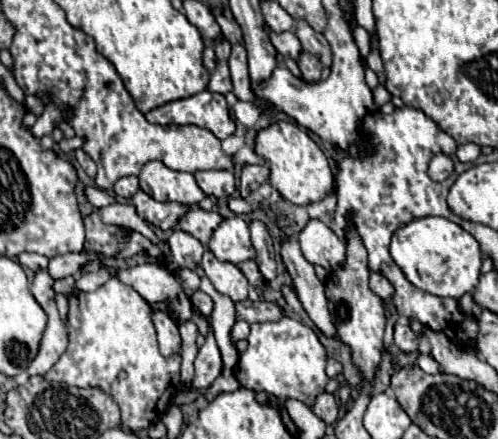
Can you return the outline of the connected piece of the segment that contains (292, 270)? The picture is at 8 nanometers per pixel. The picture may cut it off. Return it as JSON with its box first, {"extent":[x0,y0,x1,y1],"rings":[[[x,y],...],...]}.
{"extent":[281,242,337,338],"rings":[[[283,242],[281,244],[281,258],[287,266],[289,276],[293,278],[293,286],[295,292],[307,312],[307,316],[311,318],[311,322],[327,336],[327,338],[335,338],[337,336],[337,328],[333,326],[331,318],[329,318],[329,308],[327,308],[327,296],[325,296],[325,286],[323,282],[315,276],[313,272],[313,264],[309,264],[297,242]]]}

